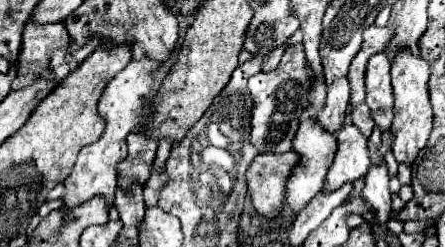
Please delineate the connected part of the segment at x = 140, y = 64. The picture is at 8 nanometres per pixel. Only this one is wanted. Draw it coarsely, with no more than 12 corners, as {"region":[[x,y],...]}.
{"region":[[132,60],[108,82],[98,112],[106,128],[80,150],[64,182],[68,210],[114,202],[126,136],[152,110],[156,62]]}

